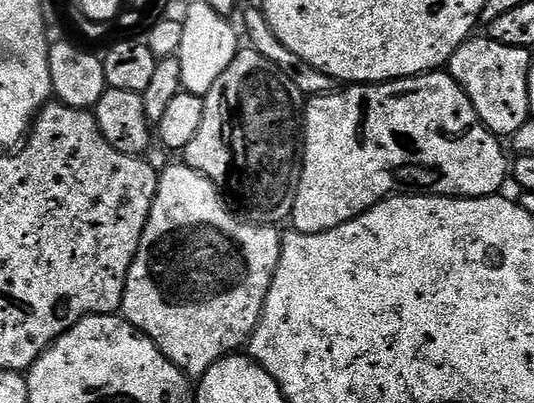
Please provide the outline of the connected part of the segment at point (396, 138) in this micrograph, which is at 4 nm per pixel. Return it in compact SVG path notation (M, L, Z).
M447 71L420 73L417 77L400 77L397 81L379 83L352 83L339 93L333 91L322 93L319 97L308 97L302 109L302 164L300 181L296 185L296 198L290 218L290 225L297 233L321 233L334 227L342 227L342 223L350 223L358 215L362 215L370 207L393 195L407 191L412 195L431 195L433 197L491 197L499 194L500 189L510 177L510 157L504 154L501 138L482 123L478 111L470 103L464 88L454 80Z

